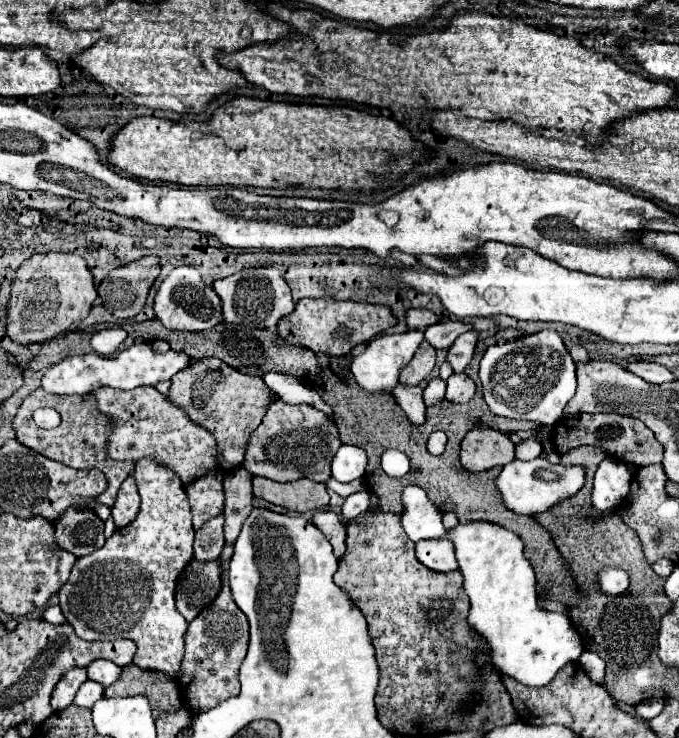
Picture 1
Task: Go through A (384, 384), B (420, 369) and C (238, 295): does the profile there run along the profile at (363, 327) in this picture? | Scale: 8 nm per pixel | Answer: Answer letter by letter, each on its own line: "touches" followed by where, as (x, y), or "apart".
A: touches (374, 337)
B: apart
C: touches (286, 314)

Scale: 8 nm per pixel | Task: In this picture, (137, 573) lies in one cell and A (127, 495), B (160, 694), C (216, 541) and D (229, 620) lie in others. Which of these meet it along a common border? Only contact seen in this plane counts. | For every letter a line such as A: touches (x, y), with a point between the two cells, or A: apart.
A: touches (139, 503)
B: touches (154, 669)
C: touches (193, 545)
D: touches (184, 651)

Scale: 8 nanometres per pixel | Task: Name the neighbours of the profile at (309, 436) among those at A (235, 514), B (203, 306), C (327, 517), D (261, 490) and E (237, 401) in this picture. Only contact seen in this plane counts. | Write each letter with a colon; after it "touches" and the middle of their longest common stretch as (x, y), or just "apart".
A: touches (247, 471)
B: apart
C: apart
D: touches (290, 481)
E: touches (252, 431)

